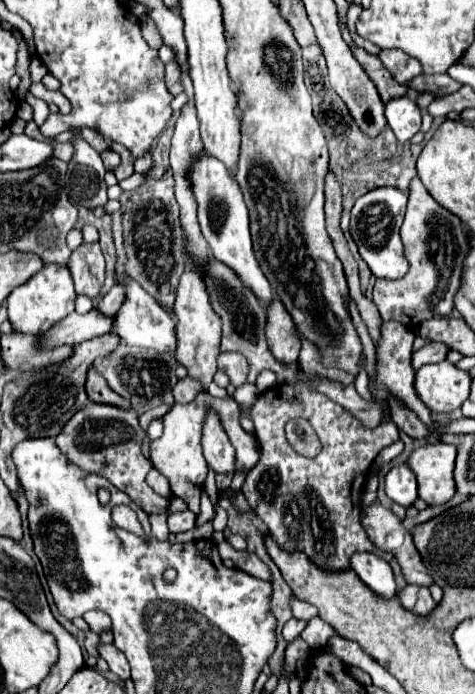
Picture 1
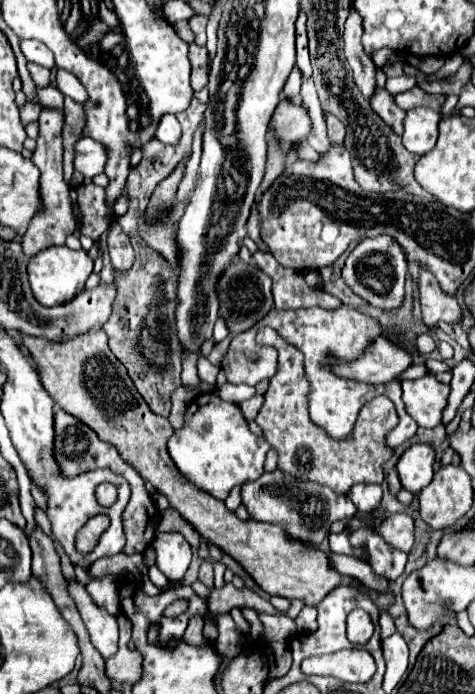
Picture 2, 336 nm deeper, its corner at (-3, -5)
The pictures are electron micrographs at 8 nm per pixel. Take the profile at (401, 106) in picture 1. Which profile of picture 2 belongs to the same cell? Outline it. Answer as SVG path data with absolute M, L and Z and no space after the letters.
M428 108L410 110L404 120L404 134L402 134L404 148L418 156L432 150L438 138L438 122L440 114L436 110Z

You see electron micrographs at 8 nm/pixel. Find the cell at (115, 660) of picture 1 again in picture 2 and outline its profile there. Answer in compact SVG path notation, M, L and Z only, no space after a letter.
M68 580L68 592L88 628L92 646L104 656L112 656L118 650L118 622L104 608L92 602L92 596L78 580Z

